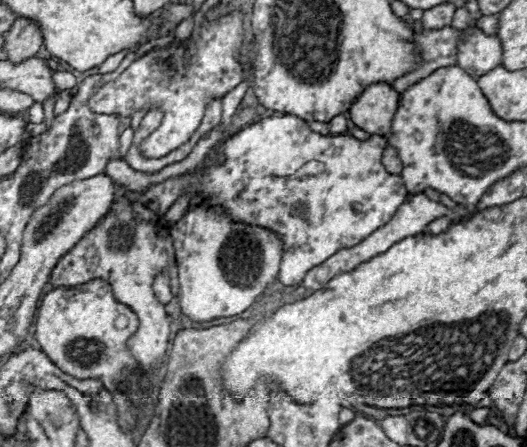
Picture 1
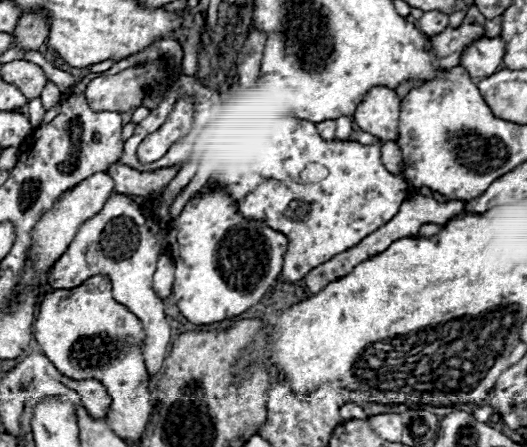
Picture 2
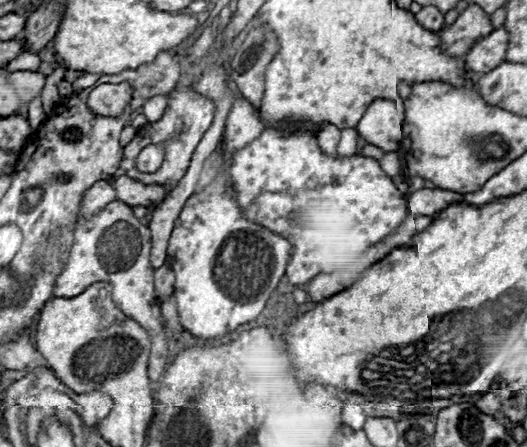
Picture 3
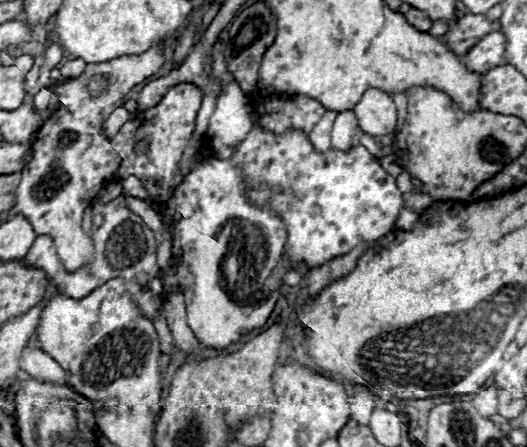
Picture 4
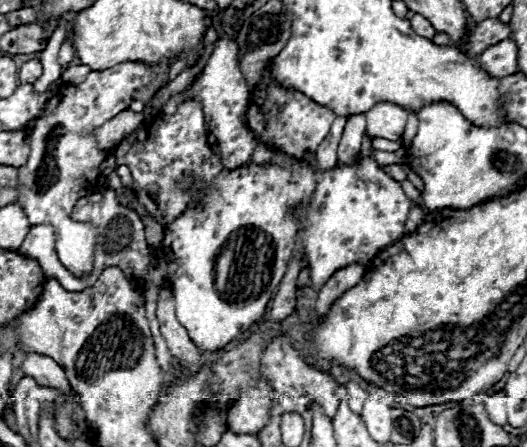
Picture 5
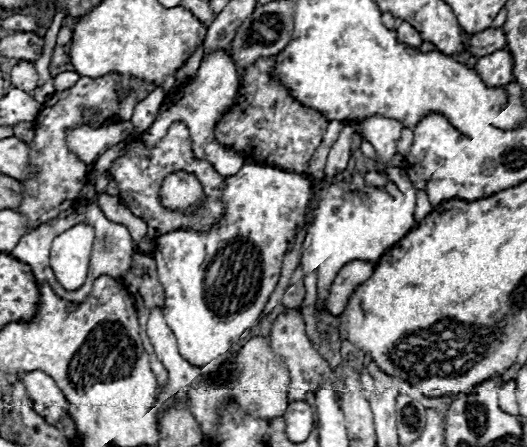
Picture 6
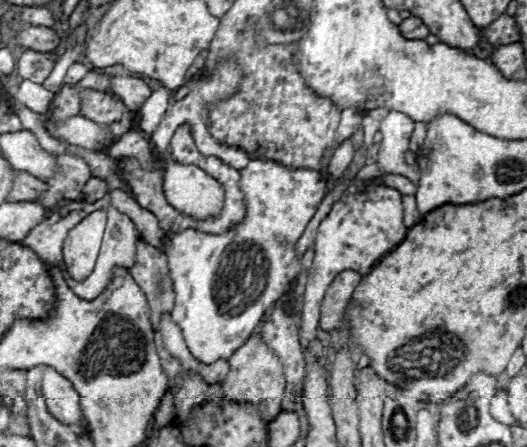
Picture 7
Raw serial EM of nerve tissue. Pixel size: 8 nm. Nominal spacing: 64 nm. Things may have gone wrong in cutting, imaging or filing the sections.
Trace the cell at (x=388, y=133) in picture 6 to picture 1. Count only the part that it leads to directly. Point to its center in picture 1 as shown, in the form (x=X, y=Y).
(x=375, y=108)

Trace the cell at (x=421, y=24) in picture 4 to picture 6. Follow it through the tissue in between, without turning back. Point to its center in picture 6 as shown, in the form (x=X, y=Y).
(x=406, y=34)

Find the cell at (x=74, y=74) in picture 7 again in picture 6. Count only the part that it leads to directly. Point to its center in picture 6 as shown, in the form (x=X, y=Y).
(x=66, y=81)

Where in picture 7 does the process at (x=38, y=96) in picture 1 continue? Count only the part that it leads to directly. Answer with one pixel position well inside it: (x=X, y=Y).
(x=35, y=65)

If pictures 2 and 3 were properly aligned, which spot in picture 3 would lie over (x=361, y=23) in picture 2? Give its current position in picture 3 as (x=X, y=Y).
(x=361, y=31)

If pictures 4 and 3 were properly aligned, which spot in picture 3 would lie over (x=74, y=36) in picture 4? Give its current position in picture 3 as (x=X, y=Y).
(x=81, y=51)

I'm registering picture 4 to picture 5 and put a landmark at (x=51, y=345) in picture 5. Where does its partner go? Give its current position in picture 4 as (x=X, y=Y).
(x=58, y=352)

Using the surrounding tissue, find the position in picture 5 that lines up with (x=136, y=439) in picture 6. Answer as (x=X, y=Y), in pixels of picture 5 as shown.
(x=127, y=446)

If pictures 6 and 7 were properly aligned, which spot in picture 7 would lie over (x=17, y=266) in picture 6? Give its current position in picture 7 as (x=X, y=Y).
(x=26, y=258)

